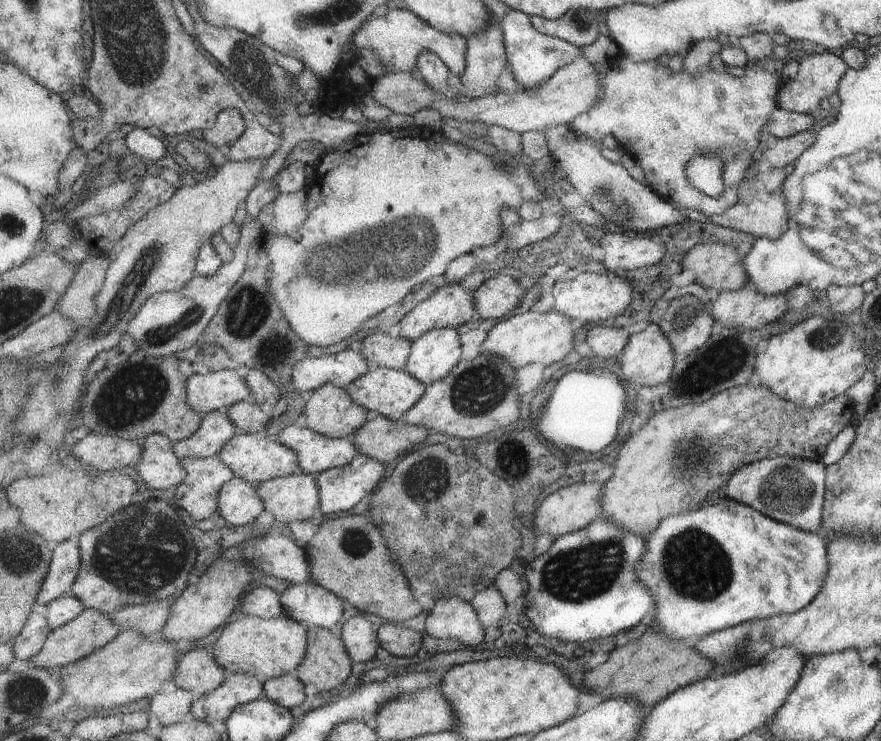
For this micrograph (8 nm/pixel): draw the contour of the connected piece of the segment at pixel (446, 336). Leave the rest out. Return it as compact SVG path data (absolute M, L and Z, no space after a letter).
M455 327L429 331L412 341L410 359L404 369L426 387L447 378L462 360L460 338Z

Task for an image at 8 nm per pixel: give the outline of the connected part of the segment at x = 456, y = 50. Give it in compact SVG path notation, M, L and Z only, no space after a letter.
M389 8L378 13L355 34L353 42L358 50L373 51L387 73L419 75L418 60L425 51L434 52L455 74L462 75L466 71L468 40L441 32L409 8Z

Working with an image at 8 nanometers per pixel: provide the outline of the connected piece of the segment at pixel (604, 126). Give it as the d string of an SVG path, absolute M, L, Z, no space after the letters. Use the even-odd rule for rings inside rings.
M622 54L613 61L609 60L607 67L609 70L606 70L605 74L600 74L604 90L602 101L593 110L578 116L572 122L576 133L586 134L598 144L603 144L603 140L609 135L615 137L619 142L619 147L639 163L647 184L661 197L677 202L682 208L689 208L689 210L701 212L706 217L712 217L722 215L735 205L737 184L751 162L751 153L757 146L761 126L768 121L770 112L777 108L776 92L781 83L779 76L776 77L774 71L759 70L753 64L743 68L744 73L741 77L734 77L725 71L714 71L709 66L700 74L693 76L684 70L673 73L668 67L659 66L659 62L656 61L636 63ZM695 153L700 155L713 153L722 158L724 191L719 198L708 197L690 183L686 166Z

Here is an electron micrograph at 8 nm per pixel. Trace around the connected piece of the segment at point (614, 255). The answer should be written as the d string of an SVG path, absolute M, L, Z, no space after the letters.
M607 232L599 244L604 250L601 262L610 273L659 264L666 253L665 244L653 233Z

